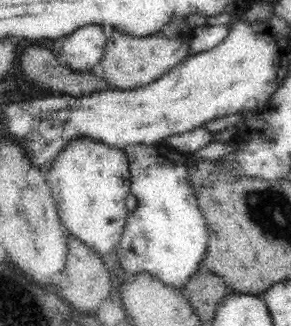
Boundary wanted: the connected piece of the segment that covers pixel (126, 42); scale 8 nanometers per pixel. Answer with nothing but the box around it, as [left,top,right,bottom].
[99,17,194,91]

